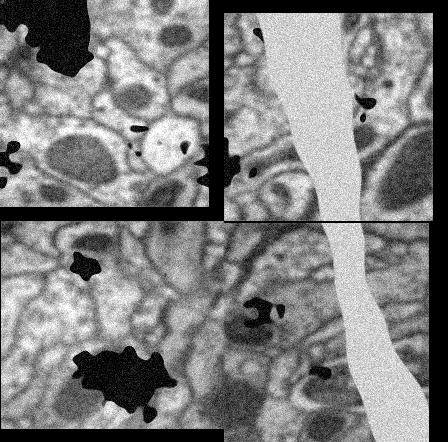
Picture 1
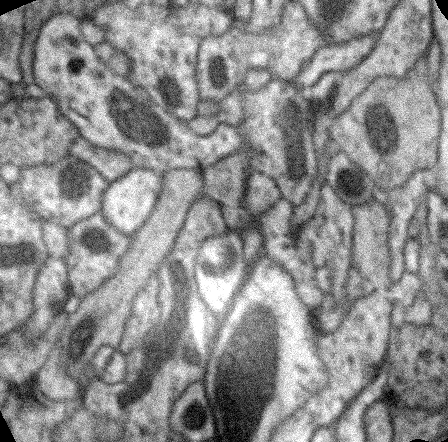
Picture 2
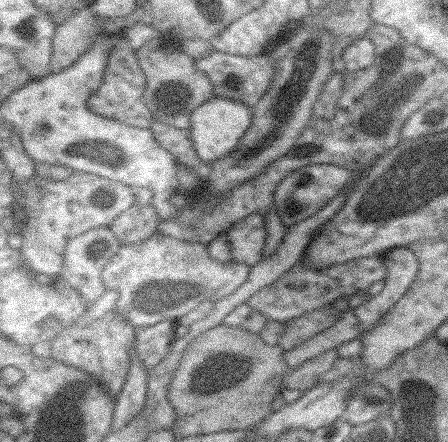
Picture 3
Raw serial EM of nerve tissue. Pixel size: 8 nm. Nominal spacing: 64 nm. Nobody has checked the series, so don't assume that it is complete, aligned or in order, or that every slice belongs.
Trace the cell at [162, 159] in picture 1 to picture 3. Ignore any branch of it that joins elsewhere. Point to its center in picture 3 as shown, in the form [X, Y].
[219, 128]

